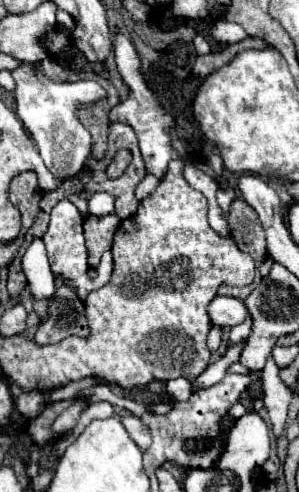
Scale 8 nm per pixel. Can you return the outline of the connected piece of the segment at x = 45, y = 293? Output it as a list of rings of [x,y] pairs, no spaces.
[[[34,239],[22,257],[22,269],[34,299],[52,299],[56,293],[54,277],[48,269],[48,255],[42,239]]]

